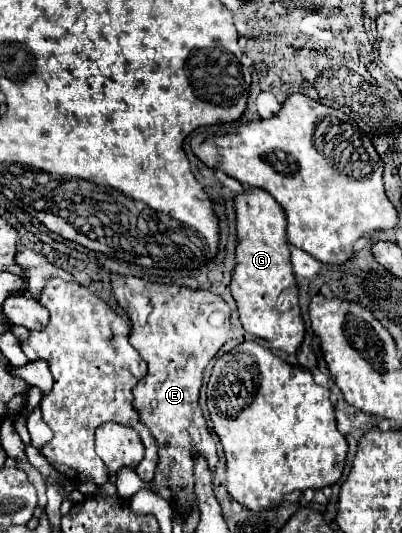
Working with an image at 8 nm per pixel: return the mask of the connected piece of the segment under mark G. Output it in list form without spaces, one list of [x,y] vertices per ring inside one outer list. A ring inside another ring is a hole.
[[[246,188],[244,194],[236,196],[236,230],[238,230],[238,248],[236,248],[236,268],[232,276],[232,296],[236,300],[240,322],[246,332],[256,338],[270,342],[274,350],[286,354],[296,354],[304,340],[304,320],[298,306],[298,282],[290,262],[290,244],[286,238],[286,218],[284,208],[266,192],[258,188]]]

